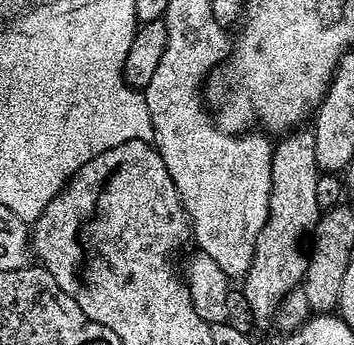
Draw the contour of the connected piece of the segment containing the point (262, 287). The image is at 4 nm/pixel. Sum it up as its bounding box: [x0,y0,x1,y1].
[240,130,320,321]

